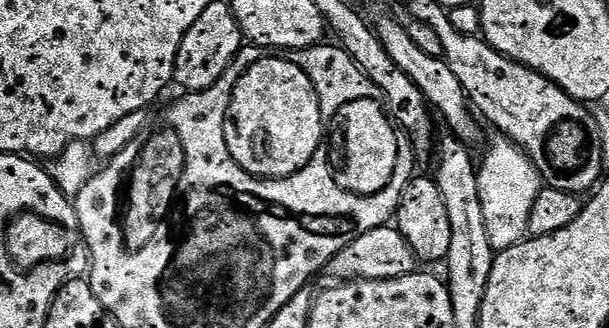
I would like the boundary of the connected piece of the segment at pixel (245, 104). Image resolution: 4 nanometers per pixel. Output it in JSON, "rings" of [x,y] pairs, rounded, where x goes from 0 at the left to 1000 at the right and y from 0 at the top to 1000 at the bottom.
{"rings":[[[438,165],[427,189],[420,189],[399,232],[394,250],[388,250],[388,274],[381,274],[381,311],[374,323],[374,348],[368,372],[368,433],[374,433],[374,470],[381,470],[392,506],[407,527],[409,537],[420,537],[433,549],[463,549],[468,537],[486,530],[512,494],[519,457],[529,430],[529,314],[522,308],[522,274],[514,244],[506,226],[499,226],[494,195],[481,195],[475,177],[463,183],[456,165]]]}

